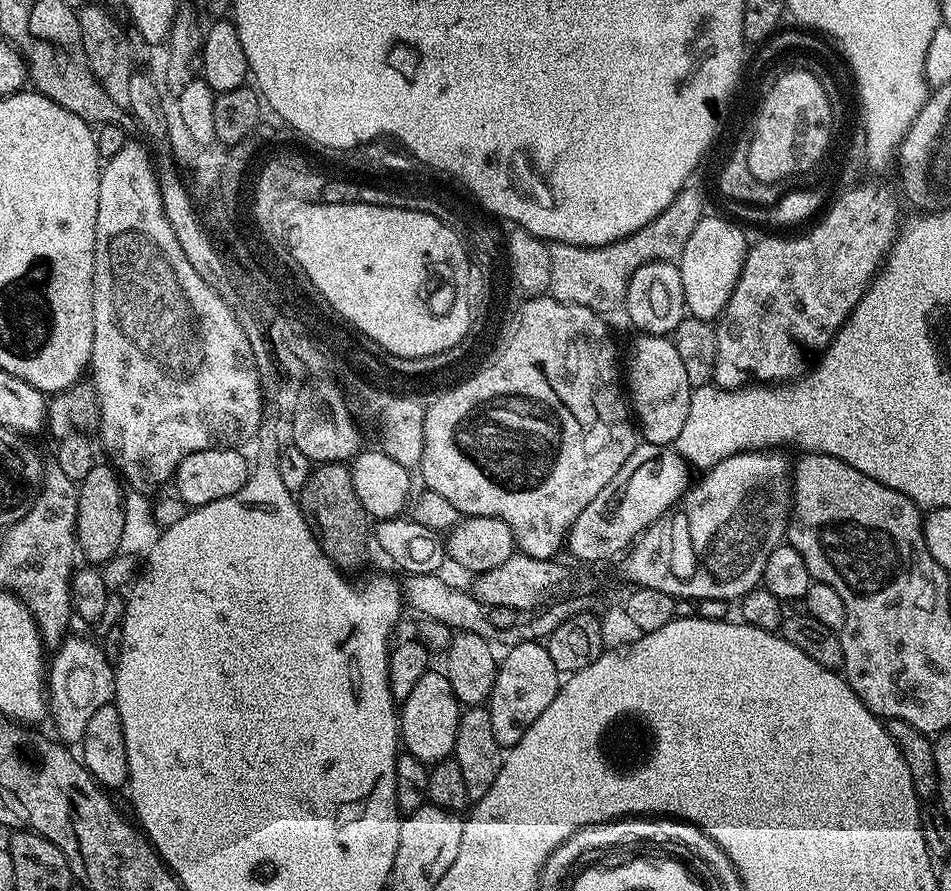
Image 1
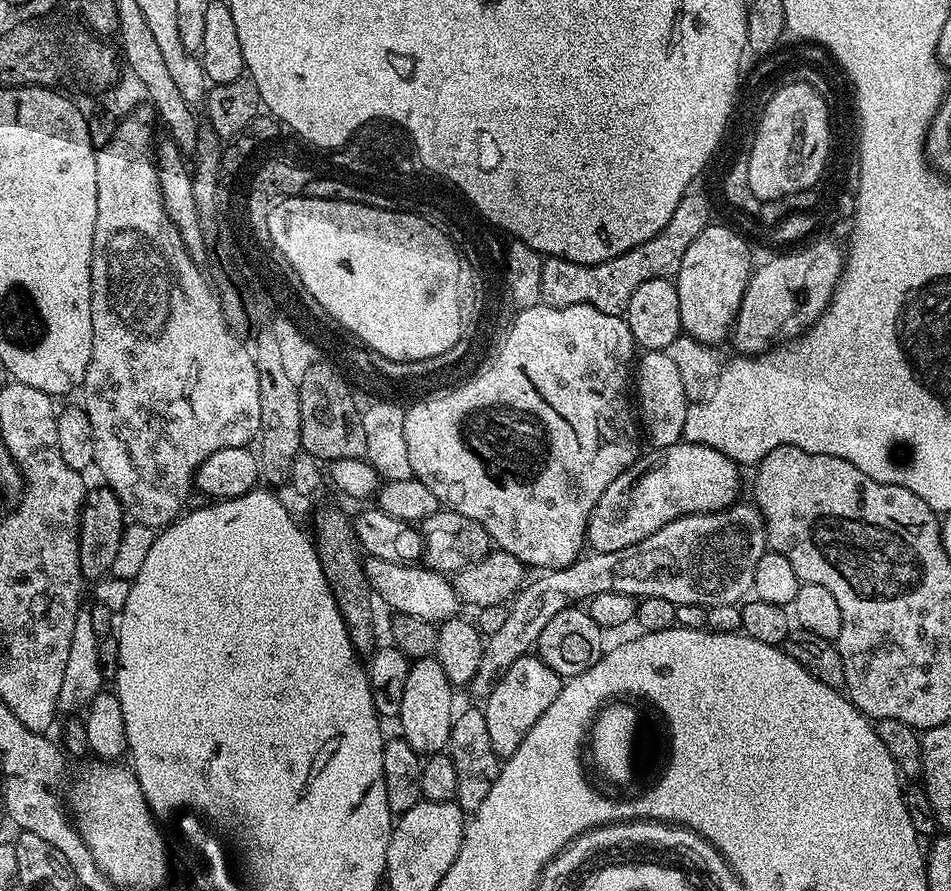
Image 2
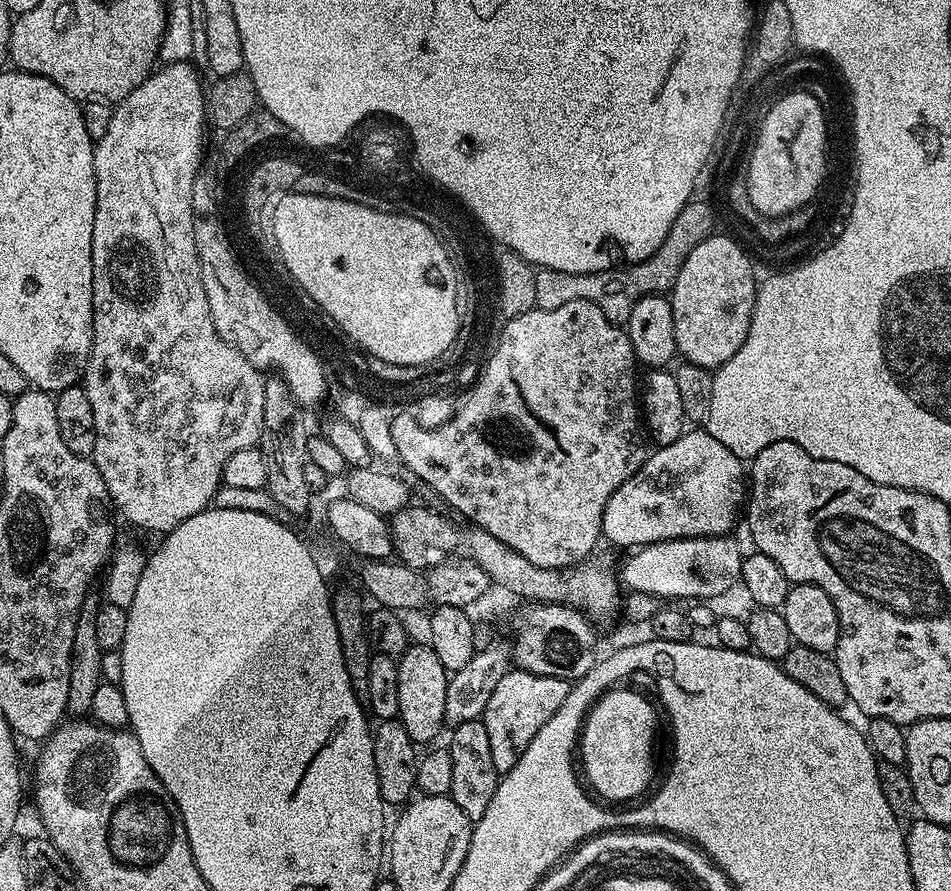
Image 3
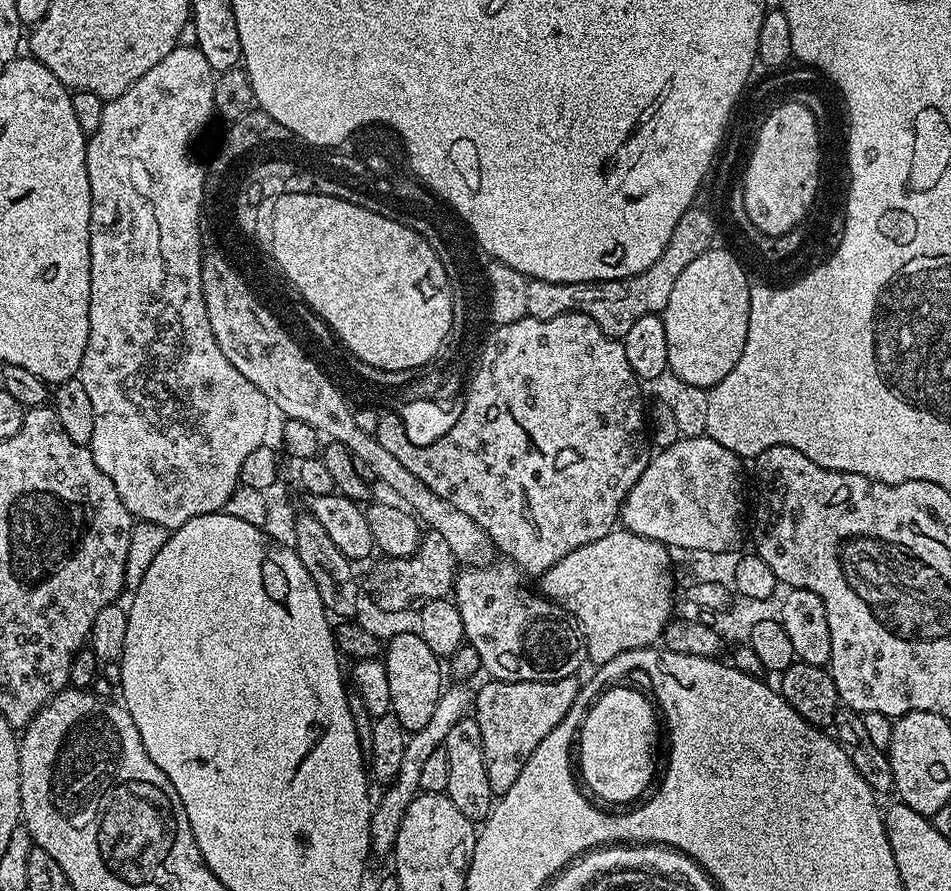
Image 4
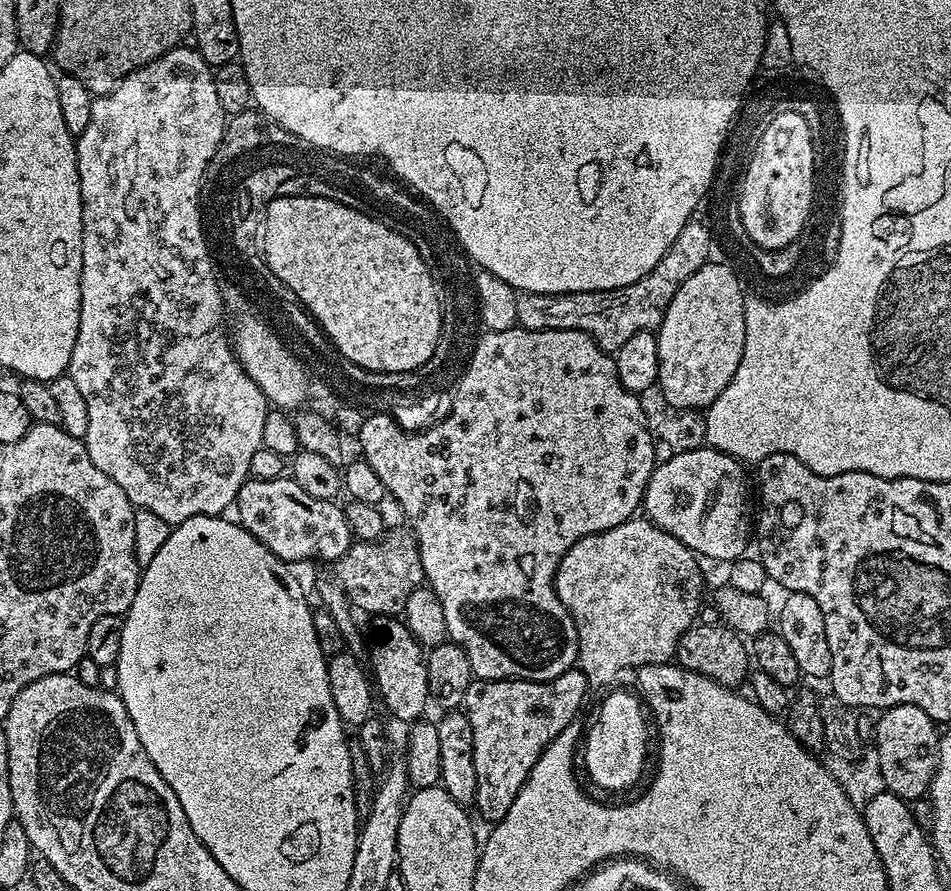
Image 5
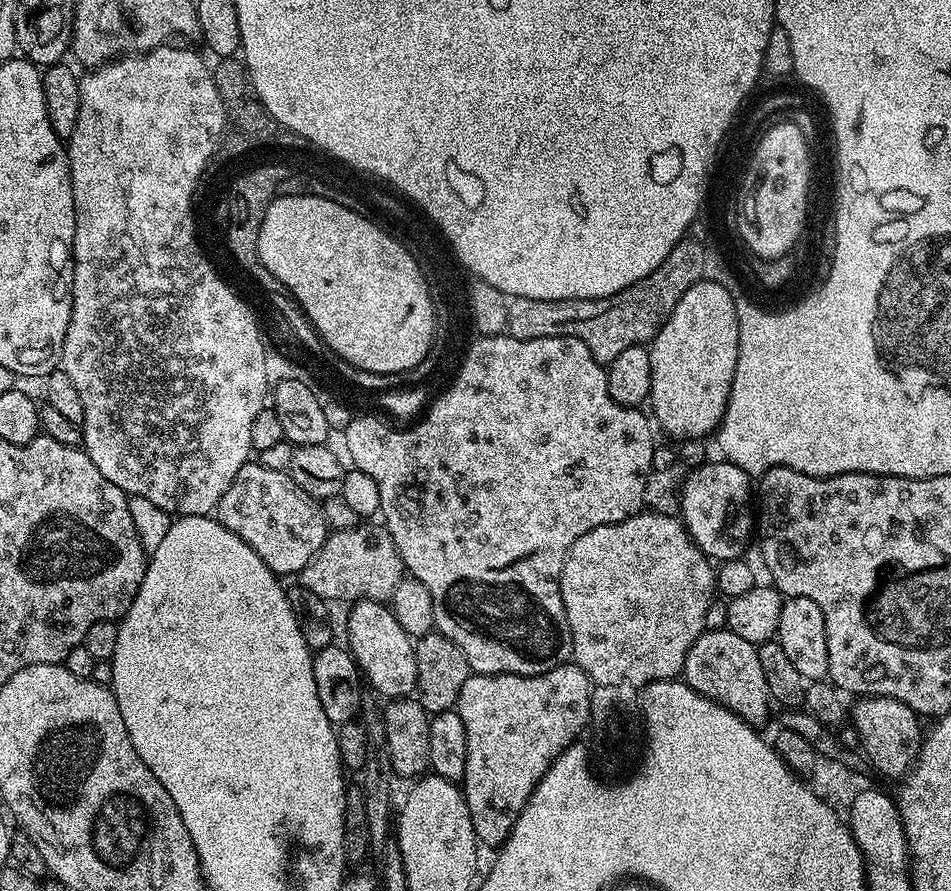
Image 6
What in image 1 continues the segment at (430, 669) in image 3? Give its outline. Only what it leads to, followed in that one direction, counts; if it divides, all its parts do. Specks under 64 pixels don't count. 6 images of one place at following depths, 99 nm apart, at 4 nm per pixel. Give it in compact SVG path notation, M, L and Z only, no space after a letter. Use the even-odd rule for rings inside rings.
M443 671L424 672L422 678L414 682L414 690L410 690L410 698L402 702L398 712L403 751L429 766L440 760L449 759L454 753L461 711L460 699L454 694L447 675Z

